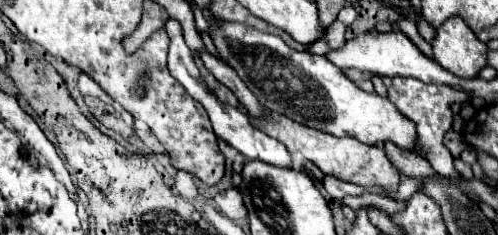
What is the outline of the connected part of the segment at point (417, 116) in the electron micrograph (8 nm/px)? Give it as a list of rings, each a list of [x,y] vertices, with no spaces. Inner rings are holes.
[[[395,78],[391,88],[389,88],[389,100],[397,106],[397,110],[409,118],[415,124],[415,132],[417,132],[417,152],[425,156],[425,160],[433,166],[433,170],[441,176],[451,176],[451,178],[459,178],[457,170],[453,168],[453,156],[451,152],[443,146],[443,136],[445,132],[451,128],[453,124],[453,112],[451,112],[451,104],[453,102],[463,102],[469,100],[471,96],[467,92],[449,88],[449,86],[433,86],[433,84],[425,84],[421,80],[413,80],[413,78]]]

